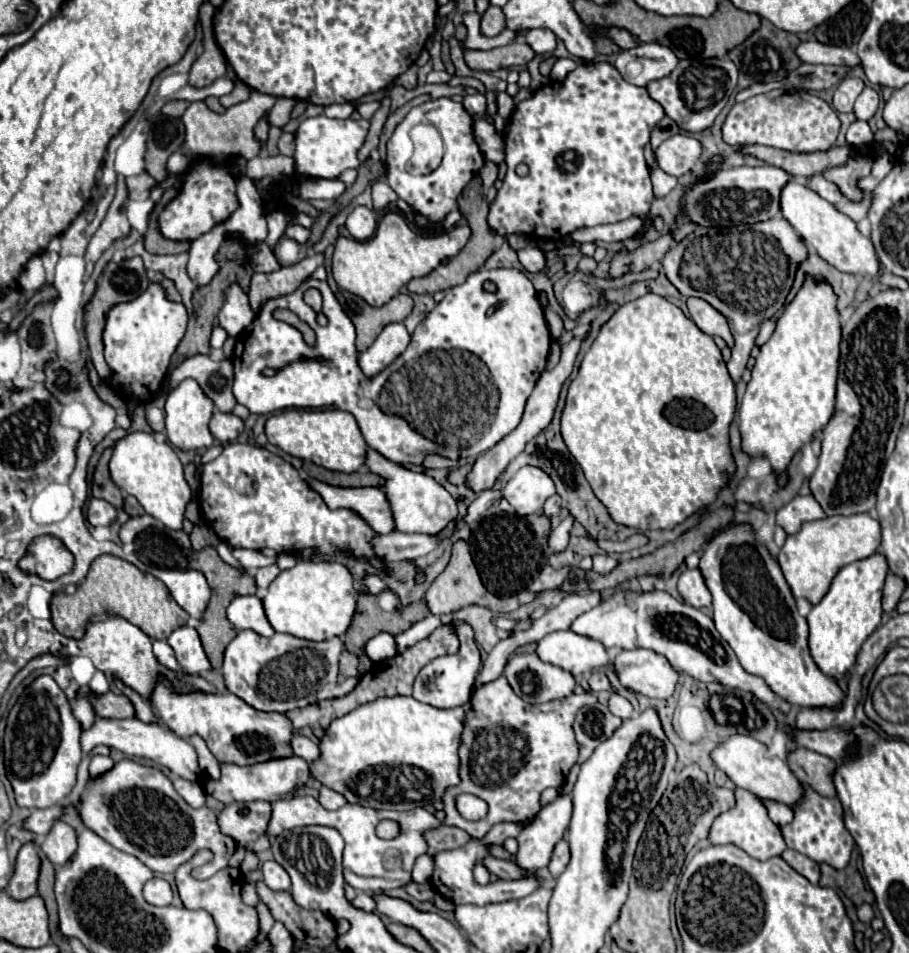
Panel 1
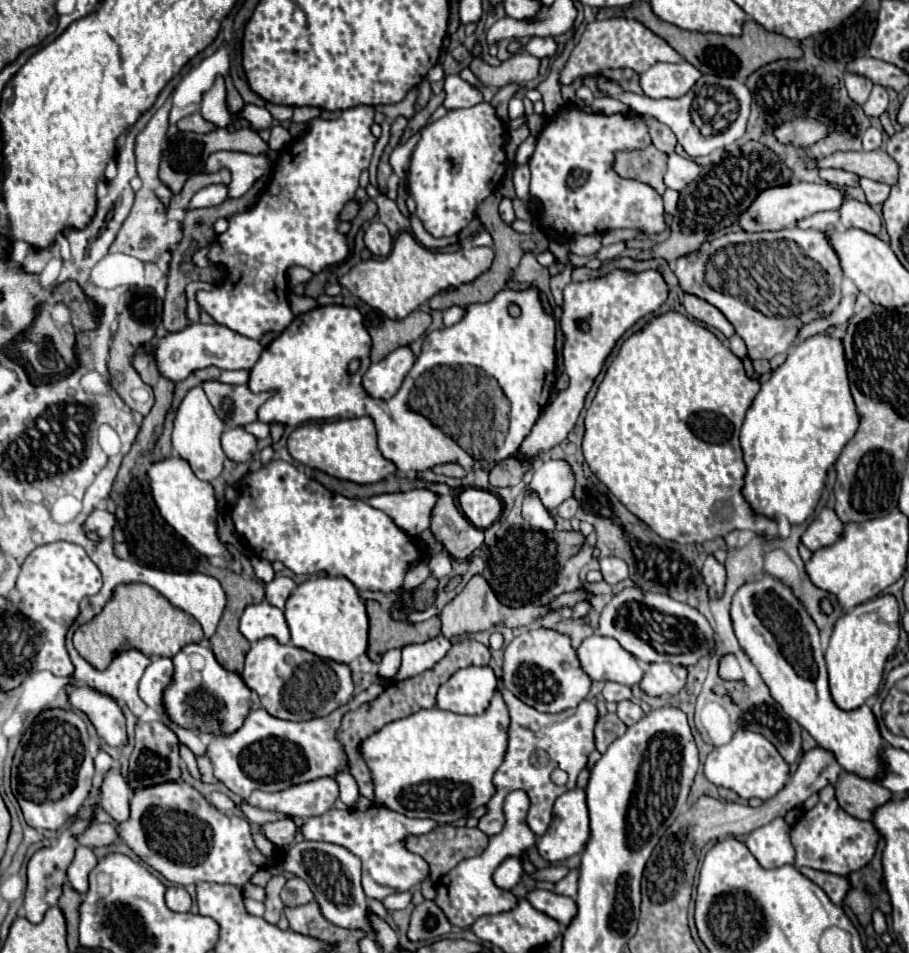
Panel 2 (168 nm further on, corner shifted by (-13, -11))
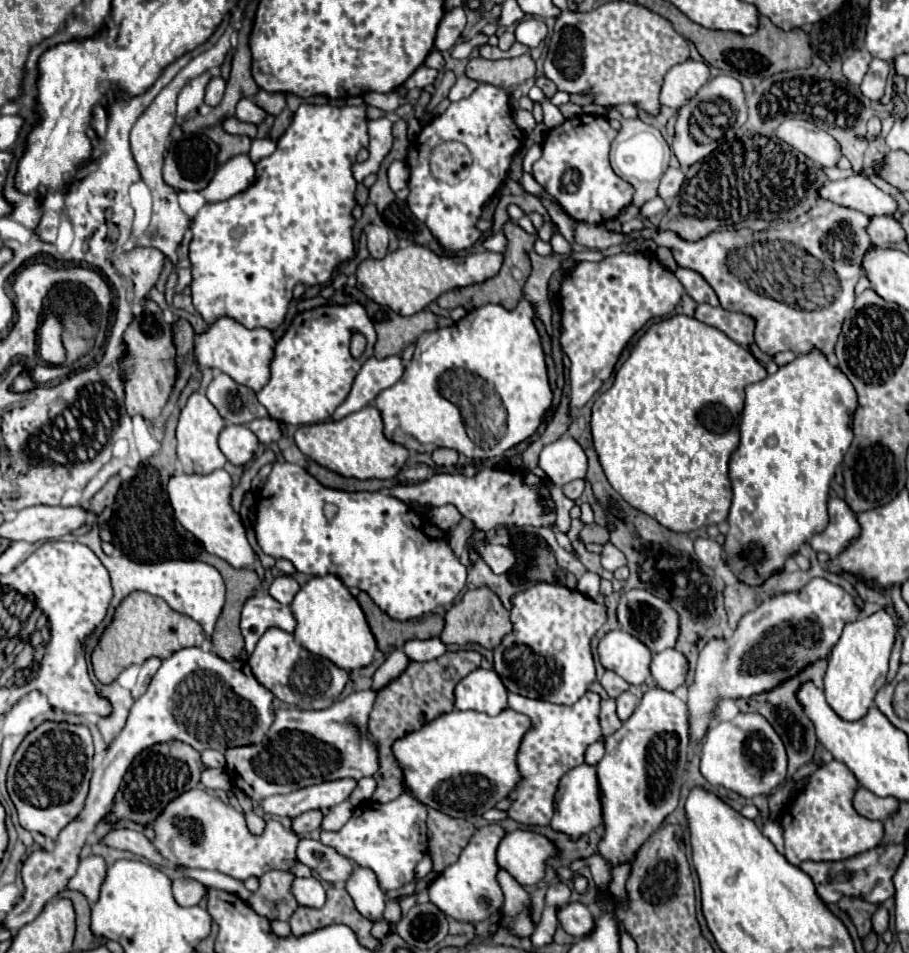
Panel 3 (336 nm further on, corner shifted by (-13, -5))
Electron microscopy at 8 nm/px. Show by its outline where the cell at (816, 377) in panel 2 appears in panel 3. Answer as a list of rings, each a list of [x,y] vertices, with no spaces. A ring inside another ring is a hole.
[[[821,351],[801,355],[793,363],[781,367],[775,375],[767,375],[763,381],[745,387],[745,395],[747,397],[745,397],[745,409],[743,409],[743,419],[741,419],[741,443],[729,459],[729,479],[731,479],[731,485],[733,485],[733,505],[731,505],[731,511],[729,511],[729,517],[727,517],[729,531],[725,533],[727,537],[725,537],[725,543],[723,543],[723,551],[725,551],[725,561],[729,563],[735,579],[755,589],[755,587],[763,585],[773,573],[781,573],[785,569],[787,559],[795,557],[799,553],[801,545],[807,543],[815,533],[821,533],[825,529],[825,525],[829,523],[829,515],[827,515],[829,487],[831,487],[831,479],[835,475],[835,469],[843,461],[843,455],[849,449],[851,439],[853,439],[851,415],[857,409],[857,395],[855,395],[855,389],[853,389],[851,381],[835,365],[831,365]]]

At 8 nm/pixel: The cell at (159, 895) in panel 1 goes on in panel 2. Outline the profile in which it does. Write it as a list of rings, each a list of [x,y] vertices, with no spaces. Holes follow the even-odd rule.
[[[169,887],[165,893],[165,903],[175,913],[187,913],[191,909],[191,897],[183,887]]]

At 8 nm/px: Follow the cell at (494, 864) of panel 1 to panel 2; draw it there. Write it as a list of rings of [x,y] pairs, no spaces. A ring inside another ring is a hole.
[[[531,889],[527,893],[527,901],[533,907],[537,907],[539,911],[543,911],[545,915],[559,921],[561,925],[569,925],[569,921],[577,913],[577,907],[575,907],[571,897],[557,895],[557,893],[547,891],[547,889]]]

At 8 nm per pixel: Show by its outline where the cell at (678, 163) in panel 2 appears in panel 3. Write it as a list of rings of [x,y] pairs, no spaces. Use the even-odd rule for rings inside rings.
[[[669,167],[669,169],[665,171],[661,183],[659,183],[659,189],[657,189],[659,197],[661,197],[663,201],[671,201],[671,199],[677,195],[677,189],[681,189],[683,179],[685,179],[685,177],[683,177],[683,173],[681,173],[679,167]]]

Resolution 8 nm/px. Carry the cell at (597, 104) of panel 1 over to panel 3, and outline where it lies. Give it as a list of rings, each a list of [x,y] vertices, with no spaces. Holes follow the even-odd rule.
[[[581,115],[551,129],[543,141],[543,155],[533,165],[533,177],[575,221],[605,223],[633,199],[633,185],[617,177],[609,165],[609,147],[615,135],[617,131],[605,117]]]

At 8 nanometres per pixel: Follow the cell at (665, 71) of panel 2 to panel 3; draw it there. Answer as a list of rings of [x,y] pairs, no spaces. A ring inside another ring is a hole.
[[[685,61],[675,65],[663,81],[661,89],[661,105],[667,105],[671,109],[679,109],[689,99],[697,95],[697,89],[709,81],[709,67],[705,63],[697,61]]]

